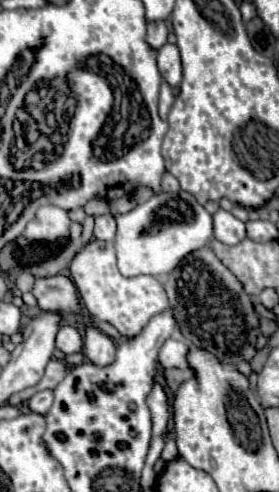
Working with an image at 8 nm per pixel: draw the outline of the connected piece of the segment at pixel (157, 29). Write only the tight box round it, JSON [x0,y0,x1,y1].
[147,21,167,51]

